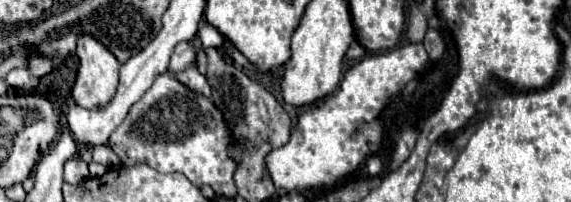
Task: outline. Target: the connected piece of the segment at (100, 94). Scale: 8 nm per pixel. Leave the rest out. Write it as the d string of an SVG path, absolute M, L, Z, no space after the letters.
M89 35L79 39L77 55L81 63L71 91L73 101L85 109L101 109L117 91L119 61Z

